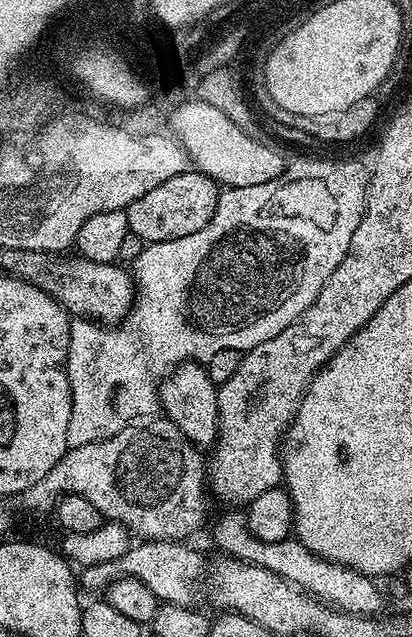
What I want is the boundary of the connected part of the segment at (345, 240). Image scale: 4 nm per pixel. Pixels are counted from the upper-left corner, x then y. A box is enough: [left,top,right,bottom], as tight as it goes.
[68,159,370,447]

